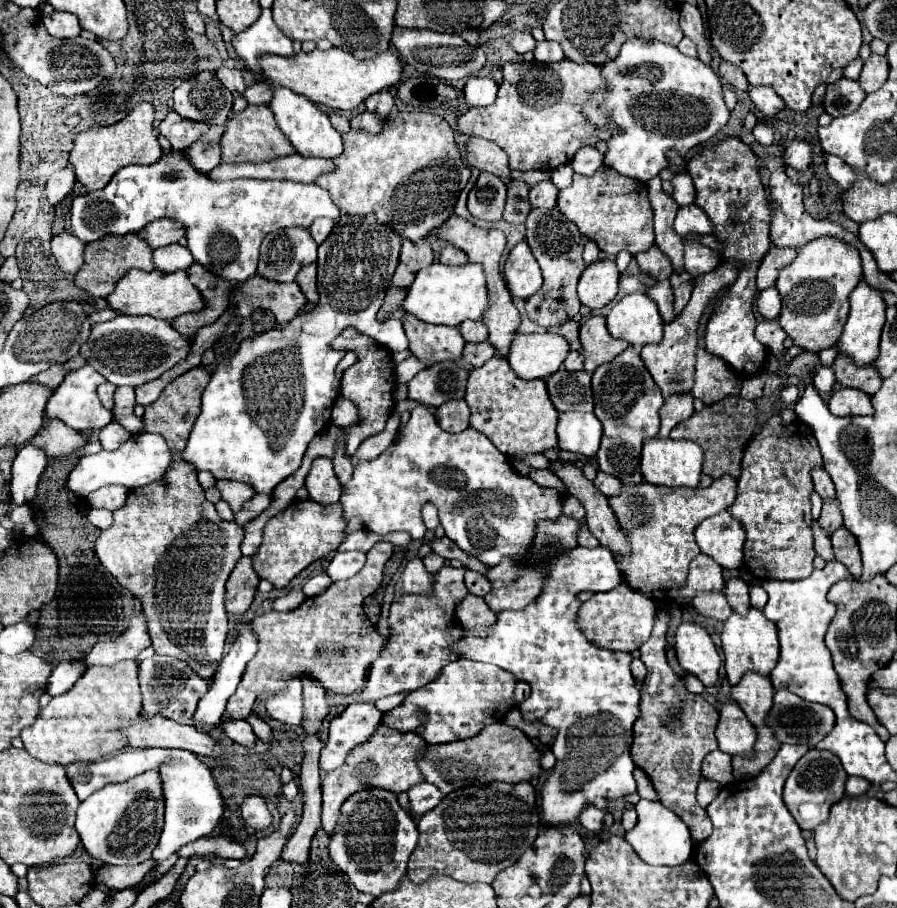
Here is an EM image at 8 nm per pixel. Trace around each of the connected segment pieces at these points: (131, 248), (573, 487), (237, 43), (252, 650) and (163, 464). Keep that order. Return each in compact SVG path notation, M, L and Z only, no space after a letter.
M107 235L99 241L87 243L85 245L85 263L83 267L75 273L75 285L79 285L81 289L85 289L91 295L97 297L109 297L111 291L115 289L117 281L133 267L145 269L145 271L153 271L153 259L151 259L153 249L147 245L145 239L141 239L139 235L123 235L123 237L115 237L115 235Z
M553 463L551 471L555 471L555 475L567 485L569 493L577 497L579 503L585 507L587 511L585 523L589 531L599 539L599 543L603 547L609 547L611 551L627 553L629 549L627 539L615 521L615 515L607 503L607 497L599 493L599 489L595 489L593 481L585 479L581 469L575 465Z
M263 9L259 19L247 27L243 33L233 37L232 45L245 63L245 68L251 71L255 78L262 78L257 68L257 61L261 54L279 55L279 57L293 57L291 39L281 33L281 29L273 23L271 9Z
M247 623L239 631L229 653L219 663L219 667L209 683L209 691L199 701L199 707L193 713L195 723L217 725L223 719L225 705L227 705L229 697L237 691L237 685L243 677L243 671L245 671L247 663L255 657L255 653L257 653L255 633L251 629L251 623Z
M137 433L131 435L131 439L125 441L115 451L99 451L95 455L81 457L77 467L71 471L67 479L67 487L81 497L87 497L95 489L105 485L123 485L127 489L137 489L161 479L169 469L169 465L171 465L171 449L165 439L157 433Z

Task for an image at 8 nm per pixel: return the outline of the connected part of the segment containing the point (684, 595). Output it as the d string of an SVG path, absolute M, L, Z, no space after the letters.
M699 553L689 565L687 587L679 594L677 602L687 604L689 597L695 595L697 591L723 591L723 587L725 587L723 567L719 567L719 563L713 561L709 555Z

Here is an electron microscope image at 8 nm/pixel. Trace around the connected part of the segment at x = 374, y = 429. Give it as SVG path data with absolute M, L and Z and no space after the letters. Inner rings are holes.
M347 329L347 333L341 333L335 341L333 341L335 349L349 349L355 351L359 361L355 365L351 365L343 373L341 380L341 396L353 401L361 413L361 423L355 427L345 429L347 431L347 455L351 457L357 447L361 445L361 441L365 441L371 435L377 435L385 429L385 423L395 407L393 401L393 389L395 389L395 369L393 369L393 359L391 359L391 351L387 347L377 347L377 343L353 329Z

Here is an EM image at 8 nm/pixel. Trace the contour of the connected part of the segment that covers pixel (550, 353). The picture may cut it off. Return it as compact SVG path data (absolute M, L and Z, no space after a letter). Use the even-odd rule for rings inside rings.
M517 333L507 363L521 379L543 379L555 373L569 353L569 343L557 333Z

